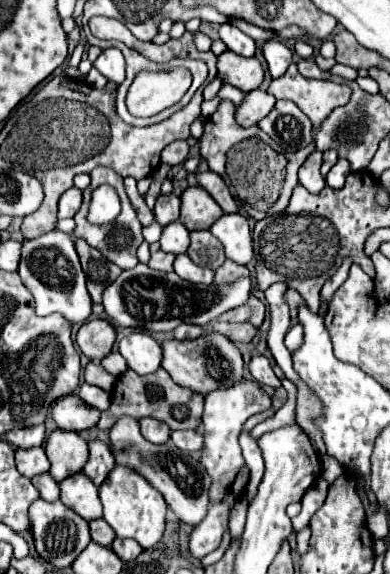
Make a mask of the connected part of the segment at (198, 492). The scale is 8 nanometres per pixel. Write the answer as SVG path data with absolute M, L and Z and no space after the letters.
M121 417L111 427L111 451L115 455L115 461L121 465L129 465L137 469L157 491L163 493L167 505L173 509L173 513L179 517L179 521L197 527L209 509L209 487L211 477L207 475L205 467L201 465L199 457L187 451L181 451L177 447L165 445L153 445L143 439L139 431L139 421L133 417Z

